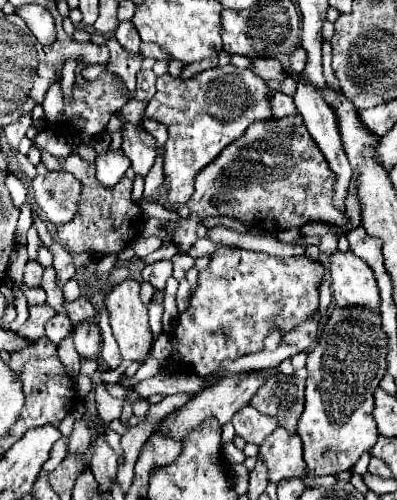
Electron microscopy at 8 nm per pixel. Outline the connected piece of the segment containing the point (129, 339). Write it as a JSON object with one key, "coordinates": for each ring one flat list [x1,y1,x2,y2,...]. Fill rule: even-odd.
{"coordinates":[[126,279,120,285,116,285,110,295,106,295,108,299,108,313,110,313,110,327,112,333,120,345,120,353,122,353,122,365,120,371,124,367,128,367,134,359,144,361,150,355,150,345,154,341,150,325,148,325,148,313,146,313,146,305,140,301,140,283,136,279]]}

